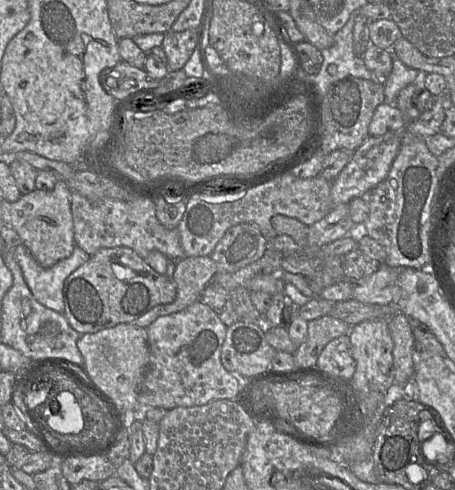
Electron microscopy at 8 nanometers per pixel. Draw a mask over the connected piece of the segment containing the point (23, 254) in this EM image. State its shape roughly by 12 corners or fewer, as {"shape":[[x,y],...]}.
{"shape":[[25,245],[13,255],[34,298],[63,314],[64,281],[90,255],[40,266]]}

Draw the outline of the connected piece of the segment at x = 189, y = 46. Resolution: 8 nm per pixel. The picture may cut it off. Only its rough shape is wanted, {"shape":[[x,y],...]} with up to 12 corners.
{"shape":[[195,29],[164,33],[168,70],[182,69],[196,48]]}

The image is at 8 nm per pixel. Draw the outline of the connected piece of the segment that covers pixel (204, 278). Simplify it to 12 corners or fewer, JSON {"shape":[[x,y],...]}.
{"shape":[[210,256],[178,260],[175,300],[153,307],[132,323],[147,328],[160,316],[184,310],[213,281]]}

